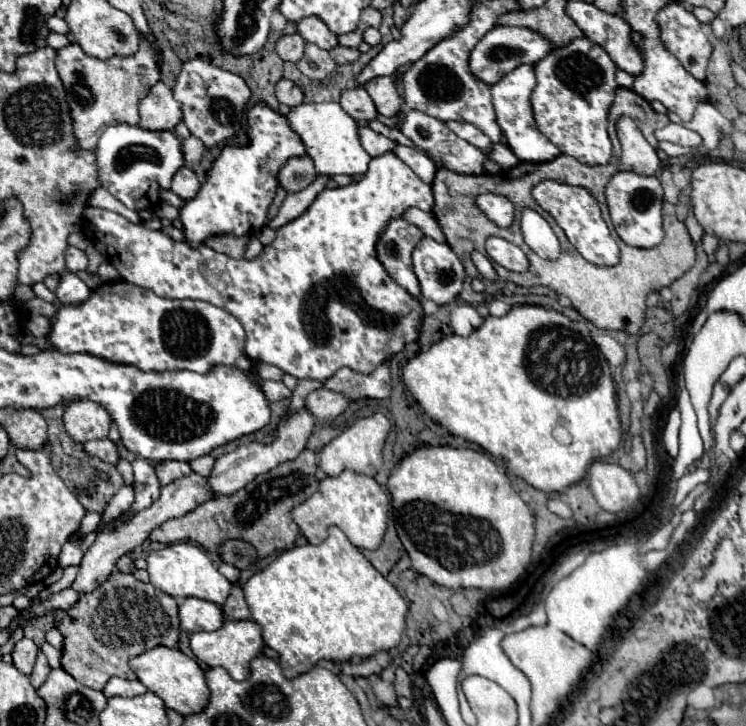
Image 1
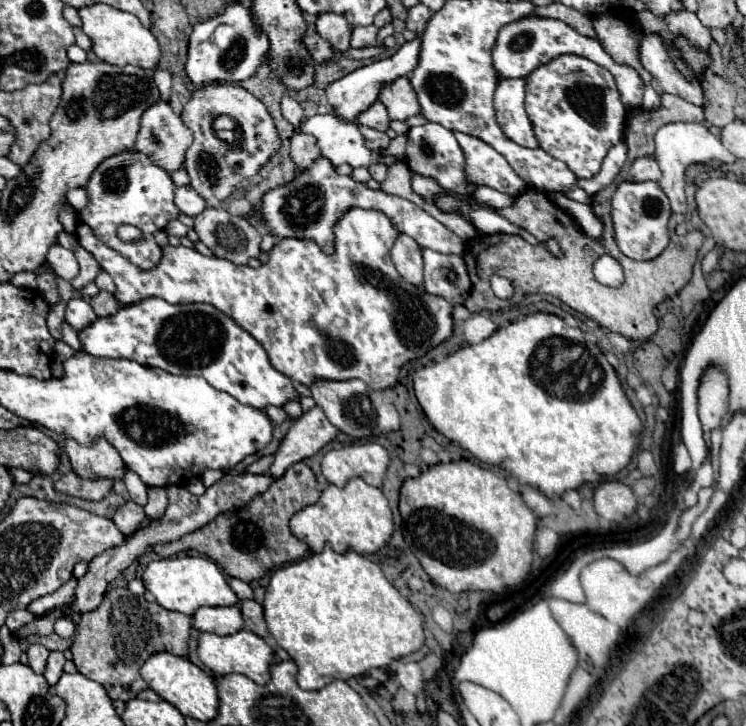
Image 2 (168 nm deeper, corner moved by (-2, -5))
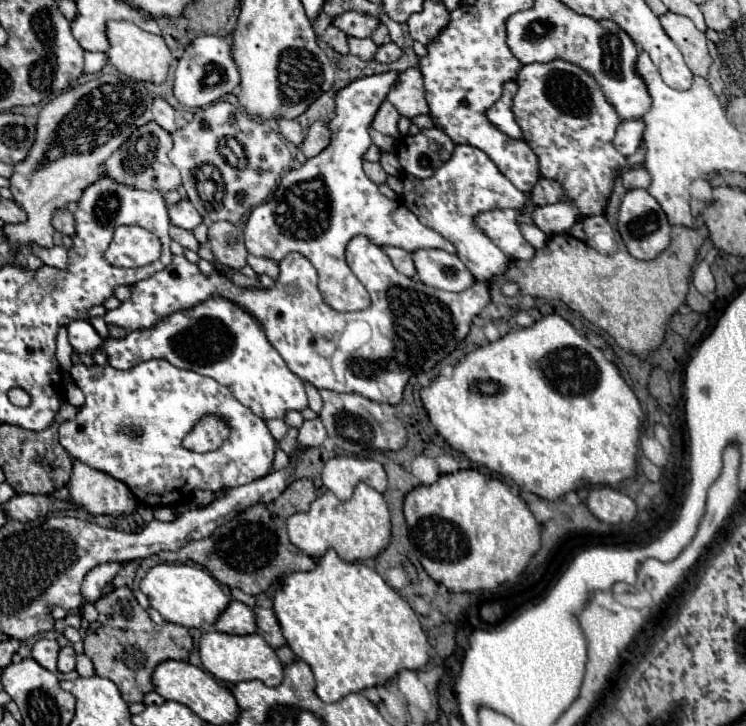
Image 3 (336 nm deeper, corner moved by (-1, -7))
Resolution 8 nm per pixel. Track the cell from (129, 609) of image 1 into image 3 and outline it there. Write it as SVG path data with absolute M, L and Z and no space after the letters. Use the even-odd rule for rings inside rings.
M114 588L96 602L96 610L98 620L86 632L84 654L92 660L96 676L112 680L128 704L142 702L154 690L150 676L162 660L188 660L192 652L188 628L170 622L164 622L164 626L154 624L130 588Z

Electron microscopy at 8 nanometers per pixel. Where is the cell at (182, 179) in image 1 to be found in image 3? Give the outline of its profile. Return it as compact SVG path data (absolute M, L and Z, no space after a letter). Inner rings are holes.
M180 200L180 202L172 204L168 208L168 214L170 214L170 220L172 220L174 226L180 226L180 228L186 228L186 230L192 230L202 222L202 216L190 204L190 200Z

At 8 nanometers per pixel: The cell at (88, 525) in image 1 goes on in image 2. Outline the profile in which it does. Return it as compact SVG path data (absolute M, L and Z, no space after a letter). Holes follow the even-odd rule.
M133 500L125 502L125 504L115 512L115 518L113 518L115 526L117 526L125 536L133 534L143 520L145 520L145 510L143 510L141 506L137 506Z

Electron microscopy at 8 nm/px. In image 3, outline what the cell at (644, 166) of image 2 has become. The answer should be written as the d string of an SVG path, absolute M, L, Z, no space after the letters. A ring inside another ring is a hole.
M636 166L632 170L628 170L624 176L624 188L630 190L630 188L648 188L650 182L652 182L652 176L648 174L648 170L644 166Z

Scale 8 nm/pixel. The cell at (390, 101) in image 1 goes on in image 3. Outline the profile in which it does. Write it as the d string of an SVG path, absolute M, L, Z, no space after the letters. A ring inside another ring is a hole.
M408 68L398 74L396 82L392 84L386 100L398 110L404 118L414 118L418 114L428 114L430 108L424 98L422 88L422 74L418 68Z

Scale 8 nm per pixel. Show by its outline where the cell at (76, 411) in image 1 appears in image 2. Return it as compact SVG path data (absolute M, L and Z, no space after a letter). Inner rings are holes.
M65 440L65 452L69 456L71 468L79 478L87 480L123 480L125 478L125 464L119 458L117 450L105 442L97 440L93 446L81 446L75 440Z

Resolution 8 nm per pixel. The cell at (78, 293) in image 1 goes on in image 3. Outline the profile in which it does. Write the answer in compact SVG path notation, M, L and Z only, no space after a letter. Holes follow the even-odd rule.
M72 320L66 328L68 328L70 344L76 352L88 354L92 350L98 350L98 344L102 344L102 338L88 320Z

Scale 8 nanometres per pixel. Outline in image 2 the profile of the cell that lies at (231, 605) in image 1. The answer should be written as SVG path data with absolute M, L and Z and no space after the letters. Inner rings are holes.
M243 600L241 602L241 614L243 614L243 620L245 620L245 628L259 634L261 638L267 638L269 636L269 630L267 630L267 622L263 618L263 606L257 604L255 600Z

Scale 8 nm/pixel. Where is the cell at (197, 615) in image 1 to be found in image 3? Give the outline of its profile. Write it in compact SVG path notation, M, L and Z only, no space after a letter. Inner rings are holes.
M232 600L228 608L214 622L214 630L224 634L252 634L256 632L256 620L252 608L246 604Z

